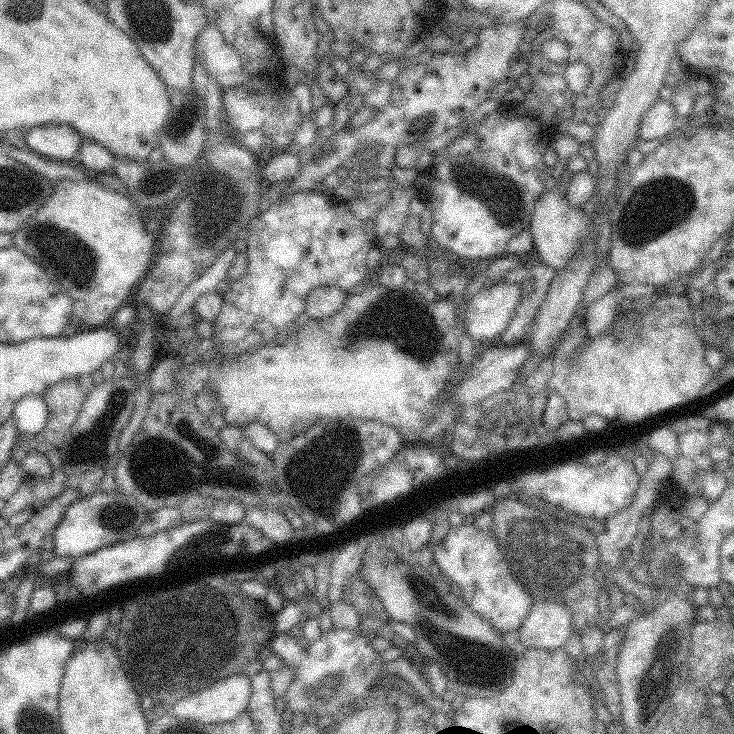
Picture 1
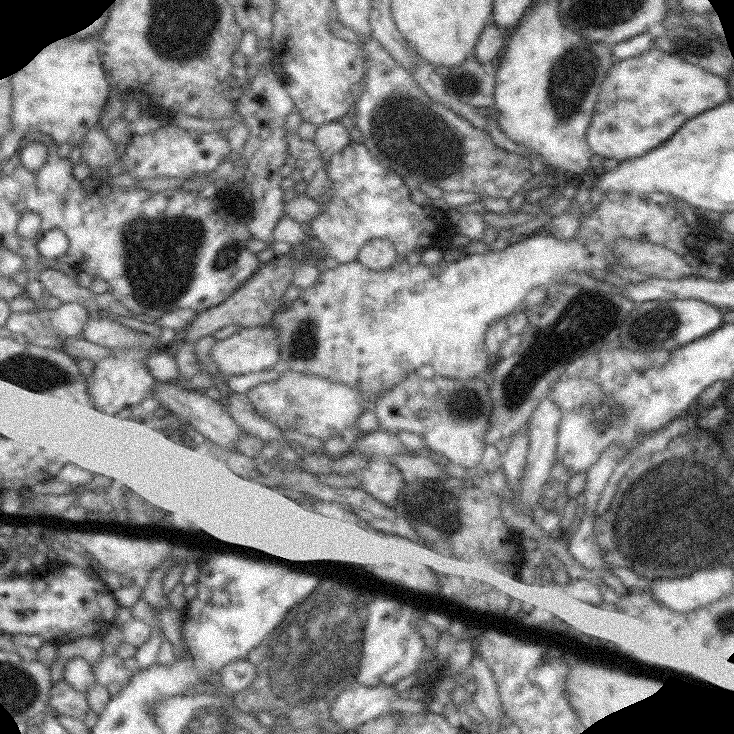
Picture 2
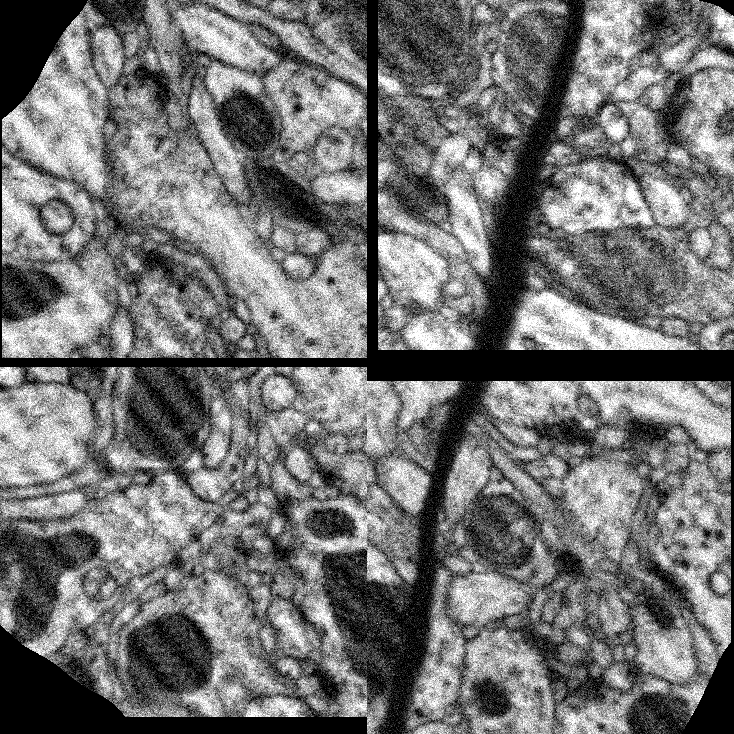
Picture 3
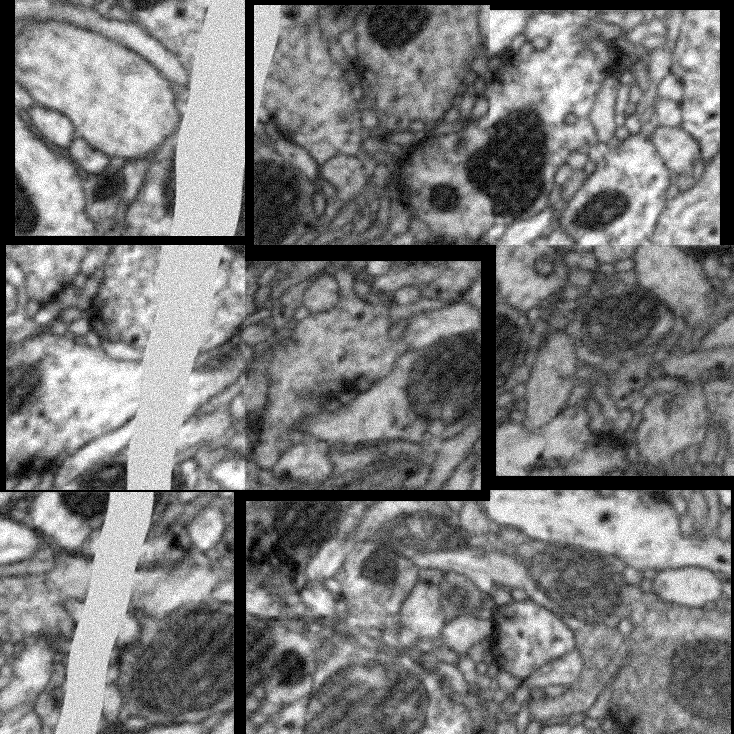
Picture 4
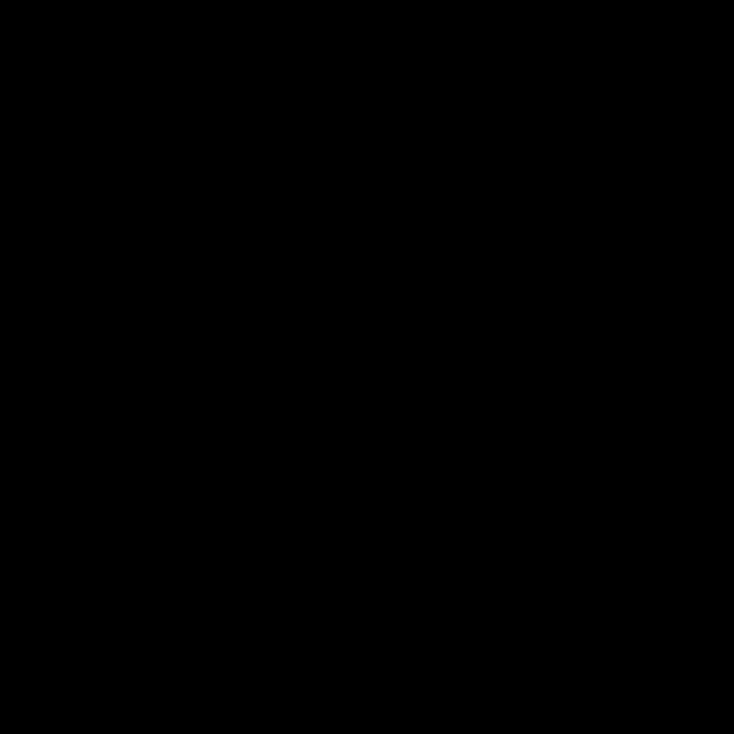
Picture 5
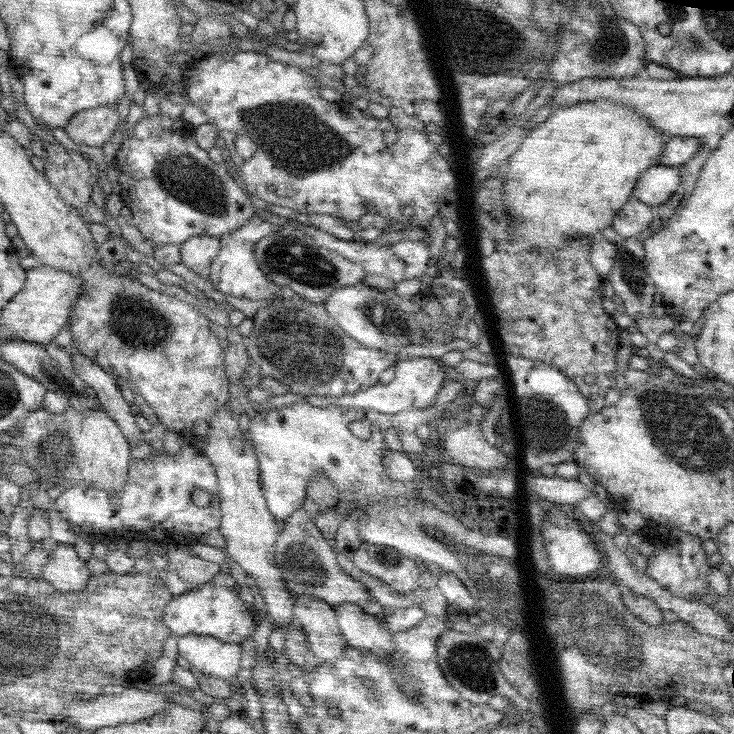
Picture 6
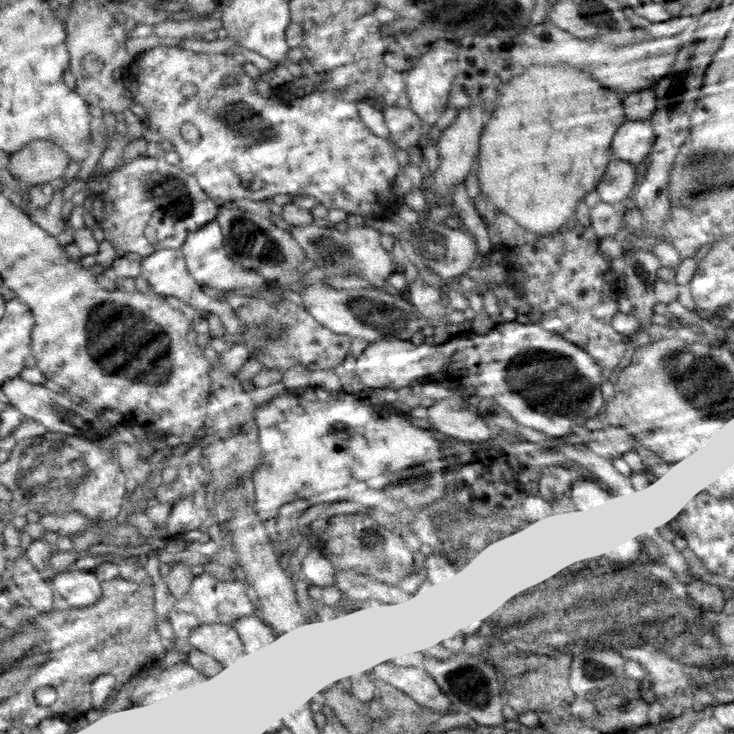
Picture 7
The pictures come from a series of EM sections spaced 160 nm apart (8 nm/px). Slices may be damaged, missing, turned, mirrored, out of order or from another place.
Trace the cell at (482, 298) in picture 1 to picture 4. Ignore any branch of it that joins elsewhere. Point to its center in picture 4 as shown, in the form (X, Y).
(422, 329)

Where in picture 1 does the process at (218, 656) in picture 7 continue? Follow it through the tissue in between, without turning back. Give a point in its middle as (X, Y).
(547, 625)

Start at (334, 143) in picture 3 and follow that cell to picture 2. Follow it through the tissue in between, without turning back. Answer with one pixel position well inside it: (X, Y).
(571, 395)

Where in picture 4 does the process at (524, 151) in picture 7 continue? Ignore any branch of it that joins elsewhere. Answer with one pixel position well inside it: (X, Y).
(118, 101)

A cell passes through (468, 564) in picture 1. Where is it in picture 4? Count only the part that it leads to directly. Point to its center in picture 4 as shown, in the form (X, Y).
(520, 638)

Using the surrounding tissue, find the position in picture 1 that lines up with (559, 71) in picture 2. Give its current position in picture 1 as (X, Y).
(55, 226)

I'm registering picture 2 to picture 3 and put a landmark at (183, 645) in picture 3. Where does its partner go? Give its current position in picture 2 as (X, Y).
(190, 49)

